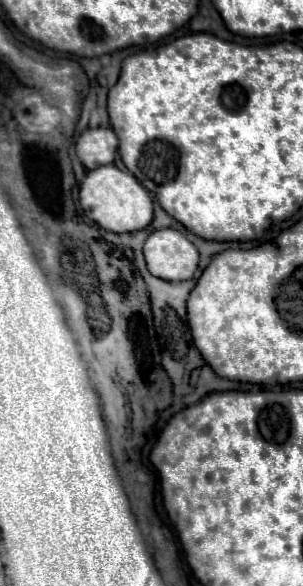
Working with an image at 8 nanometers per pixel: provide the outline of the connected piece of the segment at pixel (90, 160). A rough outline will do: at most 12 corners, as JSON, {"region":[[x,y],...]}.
{"region":[[110,127],[86,129],[76,155],[86,169],[114,161],[118,137]]}

